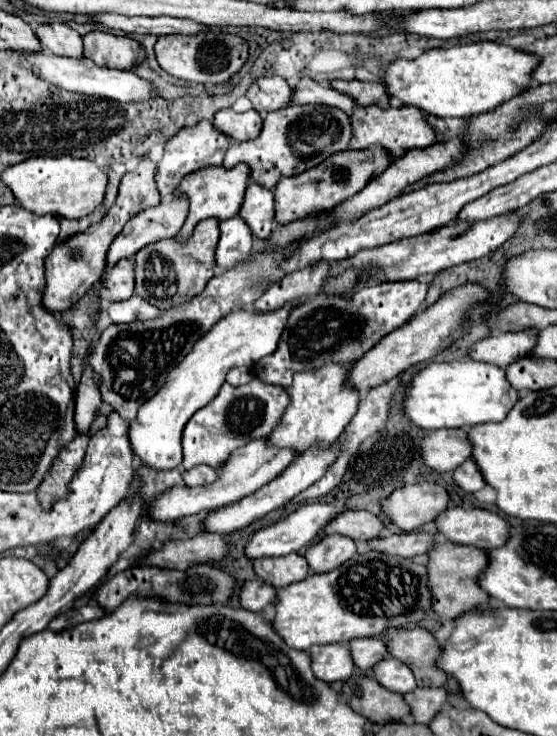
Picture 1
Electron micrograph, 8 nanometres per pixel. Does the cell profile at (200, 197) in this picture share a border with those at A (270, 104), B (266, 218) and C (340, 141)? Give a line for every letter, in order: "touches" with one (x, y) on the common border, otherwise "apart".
A: apart
B: touches (244, 197)
C: touches (236, 165)

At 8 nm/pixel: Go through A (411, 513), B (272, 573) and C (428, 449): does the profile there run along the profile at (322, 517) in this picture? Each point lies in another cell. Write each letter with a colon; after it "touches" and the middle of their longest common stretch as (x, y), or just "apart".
A: apart
B: touches (275, 556)
C: apart

